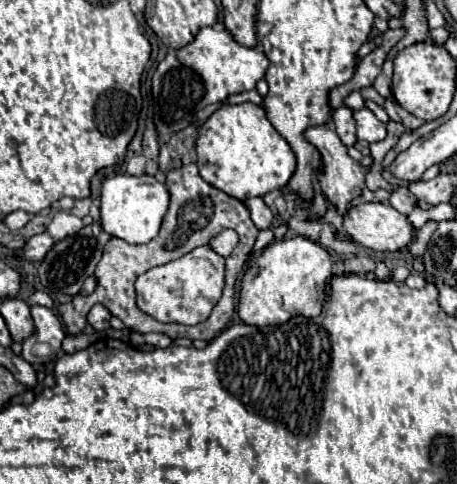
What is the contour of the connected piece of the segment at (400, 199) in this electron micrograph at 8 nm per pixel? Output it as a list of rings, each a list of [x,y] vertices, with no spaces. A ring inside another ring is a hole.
[[[397,185],[389,193],[389,205],[393,205],[399,213],[407,215],[407,213],[411,213],[417,207],[417,199],[407,191],[405,185]]]

